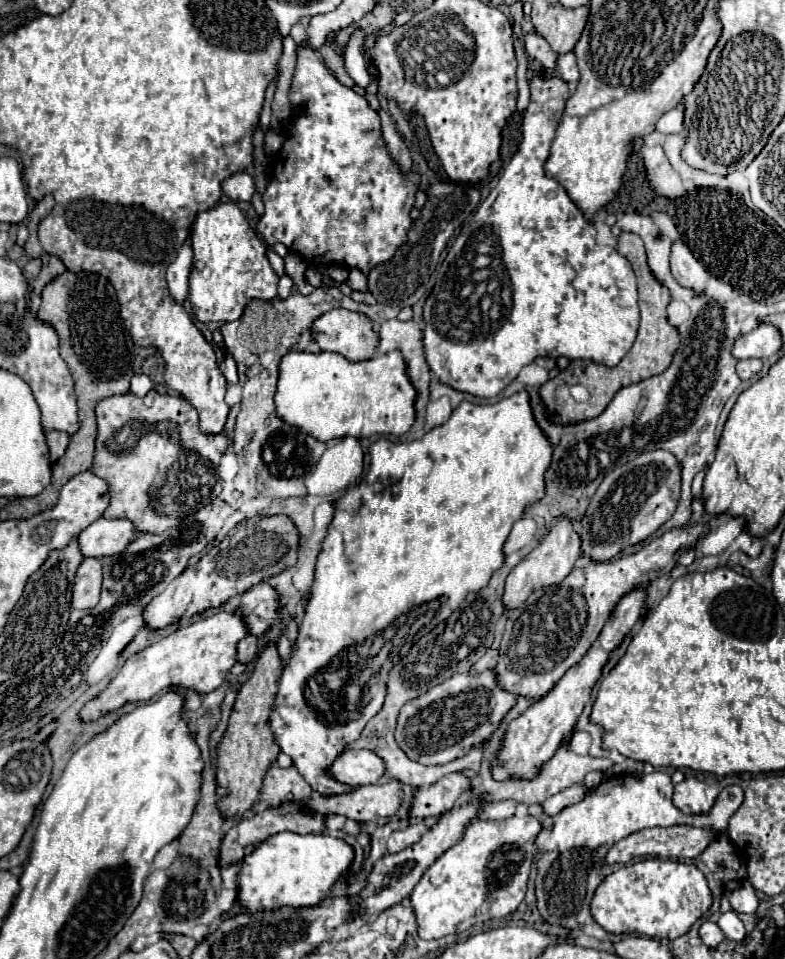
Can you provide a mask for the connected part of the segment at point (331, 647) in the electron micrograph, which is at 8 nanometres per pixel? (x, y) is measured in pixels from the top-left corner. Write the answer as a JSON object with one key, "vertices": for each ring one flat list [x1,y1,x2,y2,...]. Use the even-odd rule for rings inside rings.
{"vertices":[[525,391,521,393,515,393,507,399,501,399,499,403,495,405,473,405,473,403,467,403,463,401,449,417,449,421,441,427,435,427,431,429,429,433,423,435,421,441,413,441,409,445,401,445,399,447,399,459,391,461,391,441,389,439,379,439,375,441,371,447,369,447,369,455,371,455,371,463,369,463,369,471,365,475,365,479,361,483,357,483,355,487,347,489,345,495,341,495,337,501,335,501,335,515,333,515,333,521,329,523,327,527,327,533,325,533,325,539,321,543,321,551,317,555,317,561,315,561,315,579,313,579,313,585,307,593,307,599,305,599,305,613,303,613,303,621,299,625,299,633,297,633,297,639,295,639,295,645,293,645,293,651,291,651,291,657,289,661,283,665,283,671,281,671,281,677,279,677,279,683,277,683,277,695,275,695,275,705,273,705,273,711,271,711,271,731,273,731,273,737,275,737,275,743,281,747,283,753,287,753,291,759,293,759,293,765,299,769,299,773,307,779,307,783,313,787,313,791,319,791,323,795,337,795,337,793,345,793,345,791,351,791,349,785,343,785,339,781,333,781,329,775,327,775,327,769,329,765,335,761,335,757,347,747,347,743,351,741,357,741,365,723,375,717,383,703,385,703,385,691,375,691,375,705,373,705,373,693,369,691,369,701,347,701,345,697,347,695,335,695,335,689,331,687,329,689,329,695,333,701,339,701,339,703,317,703,315,699,319,697,313,697,307,693,307,685,309,685,309,679,315,677,321,669,325,669,333,657,337,657,341,651,353,647,353,645,361,645,365,643,365,639,371,639,373,635,377,635,379,631,383,631,385,627,389,627,393,621,397,621,399,617,403,617,405,613,413,613,417,609,421,609,425,613,425,627,421,627,423,633,429,633,435,629,437,623,443,623,451,617,451,613,463,603,463,599,473,593,473,591,479,591,483,589,491,575,503,565,503,543,511,531,511,525,523,515,523,509,525,505,529,503,535,503,539,501,543,495,545,495,545,489,543,489,543,473,547,471,547,465,551,461,551,443,547,441,547,437,541,433,541,429,537,427,537,423,533,421,533,413,531,413,531,405,529,405,529,395]]}

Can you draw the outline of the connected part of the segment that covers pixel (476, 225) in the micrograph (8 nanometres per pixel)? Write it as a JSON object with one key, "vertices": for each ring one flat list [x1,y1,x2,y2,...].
{"vertices":[[533,75,531,103,523,117,523,141,505,165,495,189,477,207,473,219,451,245,437,273,437,283,427,297,423,309,427,323,423,333,425,359,431,373,455,391,485,399,495,397,537,357,589,359,615,367,637,337,637,281,629,261,613,247,597,243,595,225,571,201,565,187,545,175,543,169,567,99,569,89,565,81]]}

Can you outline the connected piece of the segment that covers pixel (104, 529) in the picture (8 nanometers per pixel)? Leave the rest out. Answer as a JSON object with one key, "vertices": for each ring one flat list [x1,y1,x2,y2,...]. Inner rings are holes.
{"vertices":[[97,519,83,533,79,533,79,549,83,557,105,557,121,553,135,537,131,521]]}

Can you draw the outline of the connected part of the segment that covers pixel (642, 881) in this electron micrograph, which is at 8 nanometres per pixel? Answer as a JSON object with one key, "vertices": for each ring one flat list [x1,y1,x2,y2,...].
{"vertices":[[643,859,623,865,607,875,591,901,593,919,613,935,645,935,653,939,677,939,685,935,713,905,705,875,679,861]]}

